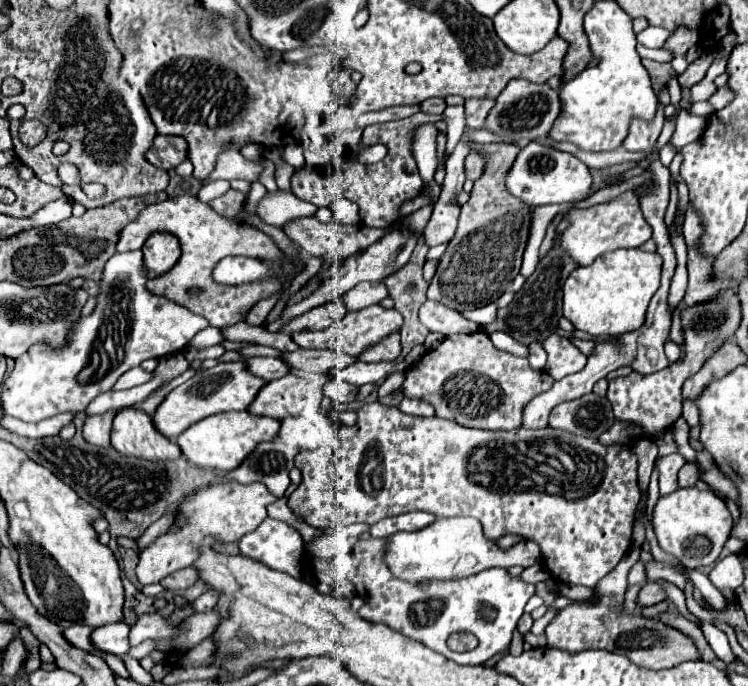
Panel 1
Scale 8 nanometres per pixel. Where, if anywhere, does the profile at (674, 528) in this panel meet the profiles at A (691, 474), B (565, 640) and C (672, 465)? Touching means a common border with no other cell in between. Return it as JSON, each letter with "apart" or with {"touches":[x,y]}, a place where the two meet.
{"A":{"touches":[686,487]},"B":"apart","C":{"touches":[669,492]}}

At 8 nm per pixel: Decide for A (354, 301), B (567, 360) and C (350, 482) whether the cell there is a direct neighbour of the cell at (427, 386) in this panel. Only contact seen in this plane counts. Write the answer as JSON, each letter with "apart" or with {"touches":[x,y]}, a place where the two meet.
{"A":"apart","B":{"touches":[550,375]},"C":{"touches":[476,427]}}

